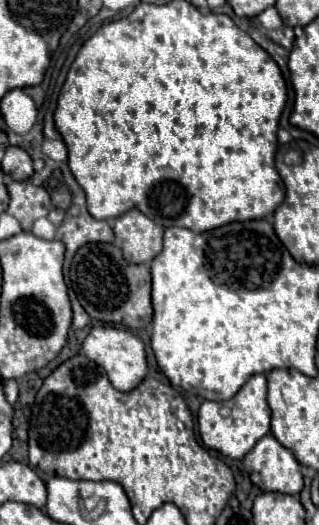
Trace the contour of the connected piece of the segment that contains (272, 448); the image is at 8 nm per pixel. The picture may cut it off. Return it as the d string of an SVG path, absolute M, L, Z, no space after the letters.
M265 435L243 457L243 467L253 485L261 491L279 491L297 495L303 489L301 465L289 449L279 445L273 435Z

